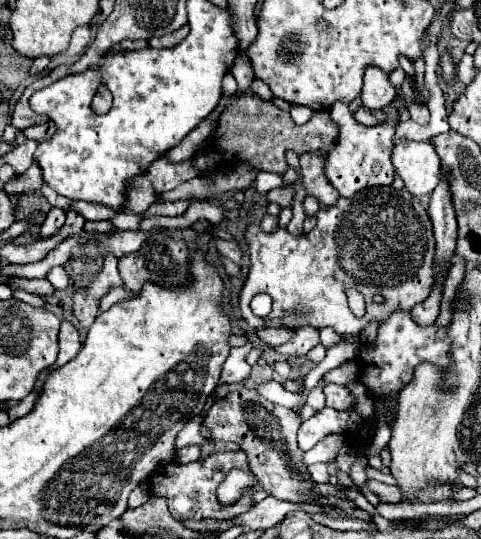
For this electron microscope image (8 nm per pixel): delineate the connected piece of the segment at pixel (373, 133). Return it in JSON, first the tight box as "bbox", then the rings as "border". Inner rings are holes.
{"bbox":[325,75,415,197],"border":[[[407,75],[399,93],[397,93],[397,99],[393,99],[393,103],[385,109],[387,119],[373,127],[365,127],[365,125],[357,123],[353,112],[349,109],[349,103],[337,101],[329,109],[333,123],[339,127],[339,141],[337,141],[335,149],[327,153],[325,175],[335,185],[335,189],[341,193],[341,197],[353,197],[357,191],[361,191],[365,187],[391,186],[393,183],[395,171],[393,171],[393,163],[389,157],[391,147],[393,147],[393,135],[395,135],[395,129],[399,123],[399,111],[407,109],[409,105],[415,103],[415,87],[413,85],[415,85],[415,77]]]}

